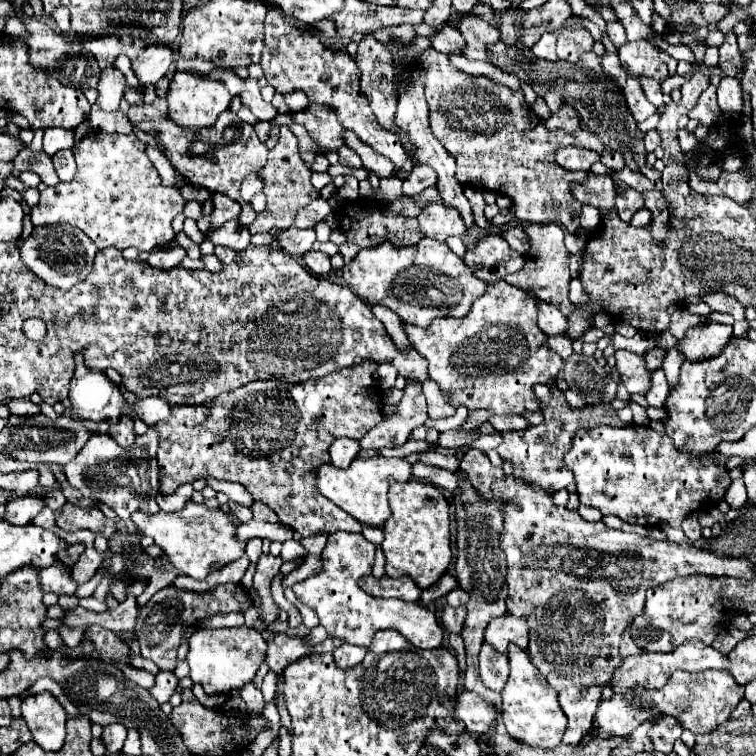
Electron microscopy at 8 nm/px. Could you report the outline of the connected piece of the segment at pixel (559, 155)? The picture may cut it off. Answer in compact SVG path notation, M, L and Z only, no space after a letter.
M572 145L560 147L560 151L556 151L556 163L570 171L590 171L590 165L598 159L600 159L598 153Z

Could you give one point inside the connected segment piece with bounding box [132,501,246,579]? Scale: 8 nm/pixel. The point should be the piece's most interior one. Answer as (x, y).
(195, 538)

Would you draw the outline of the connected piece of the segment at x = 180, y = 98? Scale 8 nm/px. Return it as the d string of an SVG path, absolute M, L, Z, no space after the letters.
M176 71L176 75L170 81L170 91L168 91L166 99L170 105L170 117L178 125L184 125L190 129L200 129L200 127L214 125L218 115L230 107L232 95L228 93L226 85L222 81L214 81L214 79L210 79L202 73L194 73L194 71L188 71L188 73Z

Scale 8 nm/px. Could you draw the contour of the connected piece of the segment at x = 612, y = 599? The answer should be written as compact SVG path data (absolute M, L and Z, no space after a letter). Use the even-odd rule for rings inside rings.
M470 449L462 461L462 471L468 473L470 483L478 489L480 497L502 501L504 507L504 529L500 535L500 547L506 553L508 561L508 613L512 615L526 615L530 627L530 645L528 655L532 663L540 669L540 673L548 679L548 683L558 691L558 701L562 711L568 717L568 729L562 737L566 745L578 745L580 739L590 731L594 713L600 703L600 695L604 685L612 677L612 669L620 665L622 657L618 653L620 635L626 625L632 623L636 615L644 609L646 589L662 585L674 577L690 575L690 573L704 573L710 577L734 577L734 579L752 579L754 563L742 557L720 557L712 551L700 551L692 545L676 545L670 541L656 541L650 537L640 537L636 533L624 533L616 529L608 529L602 521L590 523L580 517L576 511L568 511L566 507L556 507L550 501L550 495L544 493L540 487L530 487L524 479L516 479L514 475L504 475L502 469L494 467L488 457L478 451ZM606 557L624 557L632 561L632 597L630 597L630 577L626 583L626 573L620 573L622 567L618 561L618 573L610 571L610 565L604 565L602 559Z

